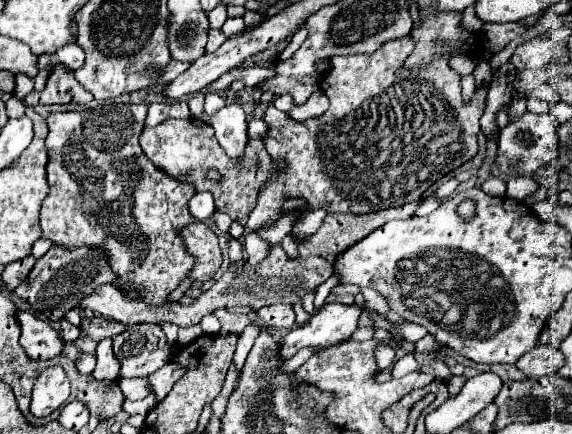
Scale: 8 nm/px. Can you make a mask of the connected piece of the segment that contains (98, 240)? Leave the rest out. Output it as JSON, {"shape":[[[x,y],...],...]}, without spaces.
{"shape":[[[110,104],[84,112],[56,112],[48,116],[50,192],[40,208],[40,224],[44,238],[50,238],[54,244],[66,248],[102,248],[124,294],[162,306],[166,304],[166,294],[194,266],[194,258],[186,252],[180,230],[194,222],[188,200],[196,192],[190,184],[182,184],[160,172],[144,156],[138,138],[146,112],[146,104]]]}

